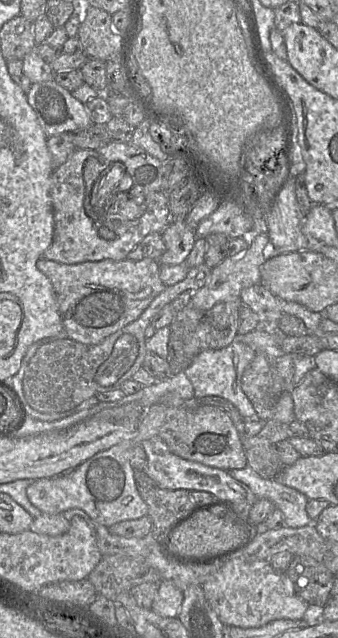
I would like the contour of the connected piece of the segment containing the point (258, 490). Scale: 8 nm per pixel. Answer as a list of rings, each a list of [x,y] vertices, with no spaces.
[[[248,465],[243,469],[227,472],[233,479],[247,485],[257,499],[268,499],[280,509],[284,526],[299,528],[313,523],[306,512],[306,504],[309,499],[303,493],[285,486],[275,479],[269,480],[260,477]]]

